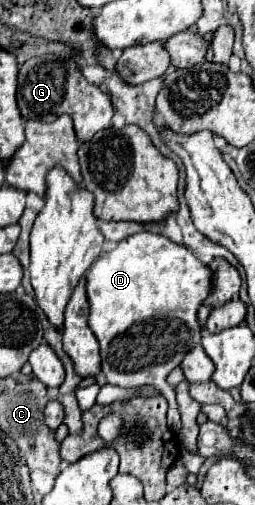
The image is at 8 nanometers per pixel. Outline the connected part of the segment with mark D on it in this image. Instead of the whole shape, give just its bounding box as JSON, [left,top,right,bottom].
[86,233,212,433]

